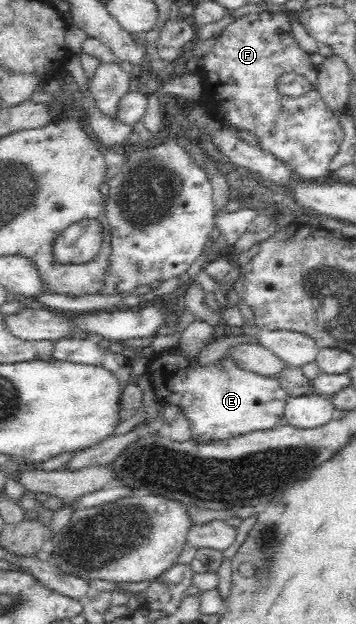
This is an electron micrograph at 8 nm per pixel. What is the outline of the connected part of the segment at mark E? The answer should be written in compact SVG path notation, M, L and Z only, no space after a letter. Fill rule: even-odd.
M176 347L165 349L158 354L147 358L146 373L154 388L157 402L173 403L179 408L185 417L189 419L192 441L197 444L209 444L209 442L223 442L237 438L243 434L249 434L258 430L269 430L276 427L277 422L284 418L284 408L290 397L280 383L265 375L243 370L234 365L234 362L222 357L214 364L200 366L196 359L187 360Z

